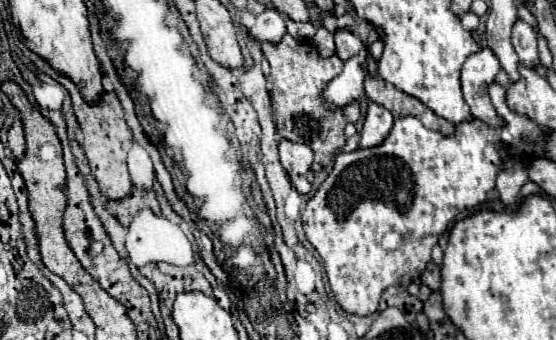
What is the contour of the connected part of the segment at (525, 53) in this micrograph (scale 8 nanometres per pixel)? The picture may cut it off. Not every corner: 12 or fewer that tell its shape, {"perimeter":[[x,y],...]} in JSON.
{"perimeter":[[524,20],[512,30],[512,44],[520,64],[540,66],[536,32]]}

